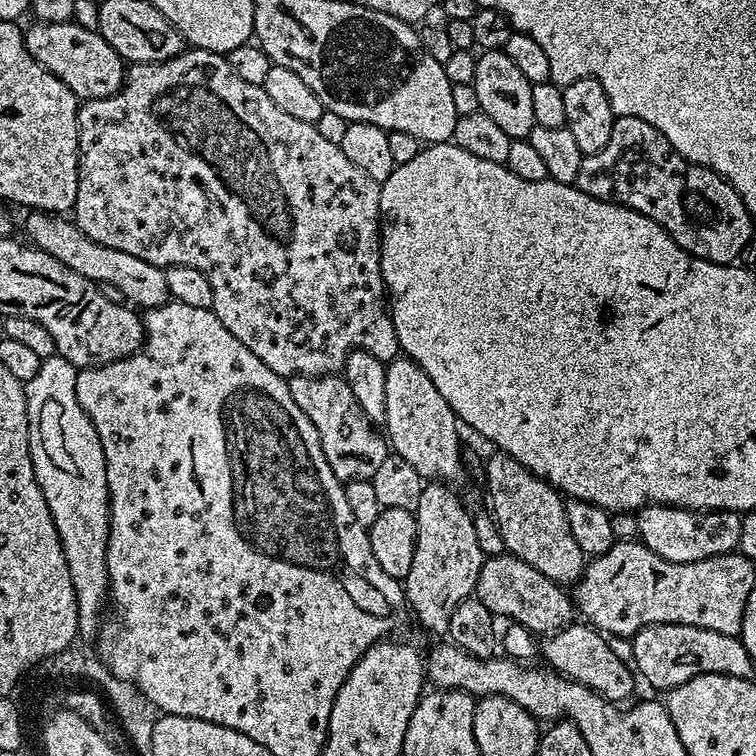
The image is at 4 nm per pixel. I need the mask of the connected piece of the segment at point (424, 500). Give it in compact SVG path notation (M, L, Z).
M444 482L425 483L416 507L416 545L410 574L402 581L406 604L416 611L420 624L428 632L447 633L451 612L475 593L479 571L486 559L480 549L476 524L464 504Z

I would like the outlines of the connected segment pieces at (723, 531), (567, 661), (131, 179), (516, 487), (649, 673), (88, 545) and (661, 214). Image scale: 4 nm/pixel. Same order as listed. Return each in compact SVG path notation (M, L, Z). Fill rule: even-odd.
M649 504L635 517L640 531L639 543L647 546L658 558L675 564L702 562L706 558L737 551L742 538L741 513L698 512L692 508L670 508L662 504Z
M572 622L554 635L547 637L541 647L541 655L553 671L567 676L568 679L586 685L593 692L598 692L605 699L621 702L626 699L634 688L635 675L631 667L612 650L610 643L597 629L584 622ZM608 642L608 643L607 643ZM634 677L634 678L633 678Z
M189 47L166 62L133 64L124 73L124 85L113 96L98 98L97 100L85 100L79 105L78 126L80 127L80 181L76 195L74 223L94 242L98 242L102 246L110 246L114 250L122 250L126 254L134 254L159 268L194 266L194 270L202 270L202 274L206 274L206 278L210 282L212 308L217 313L222 314L226 330L230 330L230 334L234 334L234 338L238 338L238 342L242 342L242 346L246 346L246 350L250 350L250 354L254 354L267 368L274 370L274 374L285 378L290 376L331 376L343 369L346 358L356 348L366 350L370 354L374 354L374 358L385 362L391 362L401 355L398 334L394 330L392 314L389 305L386 303L386 289L380 269L380 184L366 174L362 174L362 170L358 170L358 166L354 166L354 162L350 162L350 158L346 158L346 154L342 154L339 144L322 138L322 134L318 134L316 125L310 122L298 122L298 118L290 118L290 114L278 110L278 106L274 106L274 102L270 102L270 94L266 94L263 86L251 84L244 81L243 78L238 78L238 74L234 74L234 70L230 70L227 55Z
M493 451L488 465L484 468L484 484L488 487L488 504L492 507L492 516L496 519L496 528L500 531L500 540L509 553L517 556L522 562L534 566L535 570L552 579L561 586L575 585L584 574L586 557L582 550L578 550L578 542L574 542L574 534L570 534L570 522L566 522L566 500L550 484L545 484L526 466L510 458L505 452Z
M651 624L631 637L630 644L635 671L644 675L646 683L663 690L676 688L702 674L726 674L743 680L752 680L754 676L754 661L743 640L739 636L718 634L718 630L685 624Z
M59 354L40 362L38 374L27 381L28 398L28 441L32 465L38 486L46 498L46 506L54 518L54 526L60 535L60 545L68 559L70 578L76 583L76 601L78 602L79 635L95 637L102 624L100 611L105 611L105 601L109 599L108 567L106 550L108 549L108 483L106 482L106 458L102 454L102 442L82 410L76 397L75 364Z
M637 116L616 117L614 126L610 130L610 142L606 142L606 146L602 146L602 150L585 156L582 166L578 166L578 178L575 185L586 194L590 194L590 198L598 198L599 200L608 200L611 198L615 203L625 204L627 208L632 208L636 212L646 214L646 218L658 222L658 226L665 228L670 234L670 238L674 238L674 242L678 242L678 246L682 246L682 250L686 250L692 256L709 260L715 264L731 264L739 261L744 255L745 246L754 239L754 232L752 232L754 218L748 213L747 206L742 202L740 195L734 190L734 186L730 186L730 182L722 179L716 172L711 172L709 168L703 168L701 164L689 164L688 161L677 154L674 146L670 146L670 142L666 142L666 138L662 133L654 126L650 126L650 122L642 122L642 118L638 118Z

